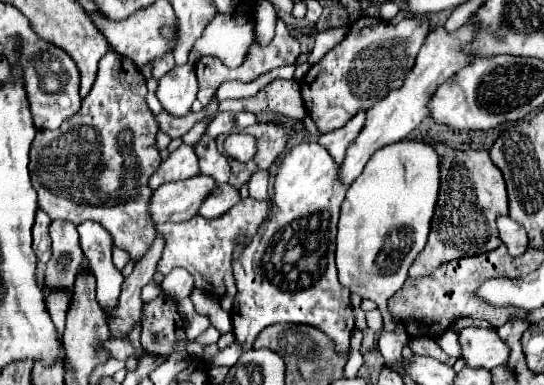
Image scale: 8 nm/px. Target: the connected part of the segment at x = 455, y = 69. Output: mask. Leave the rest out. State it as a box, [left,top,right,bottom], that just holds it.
[340,22,476,186]

